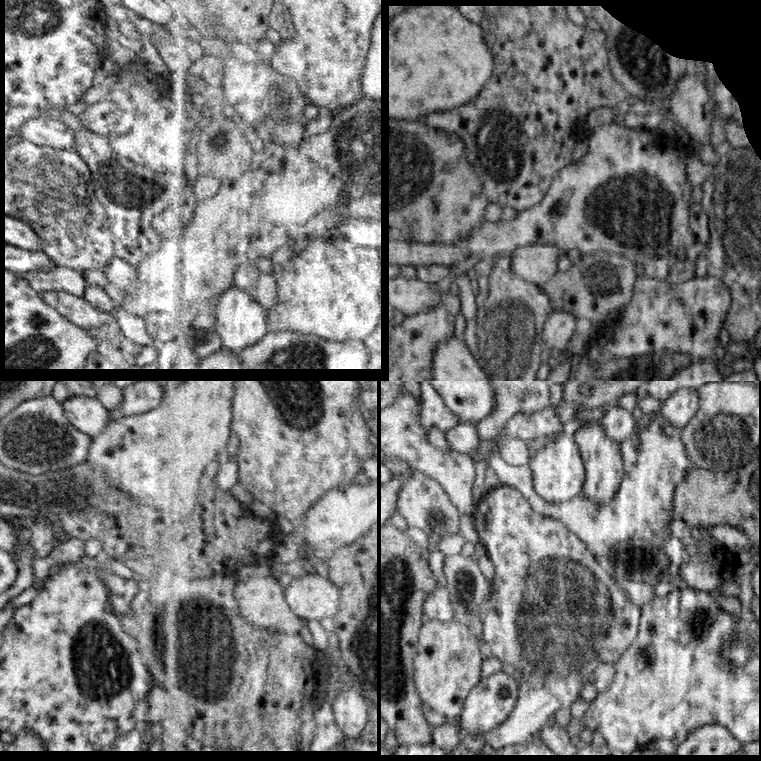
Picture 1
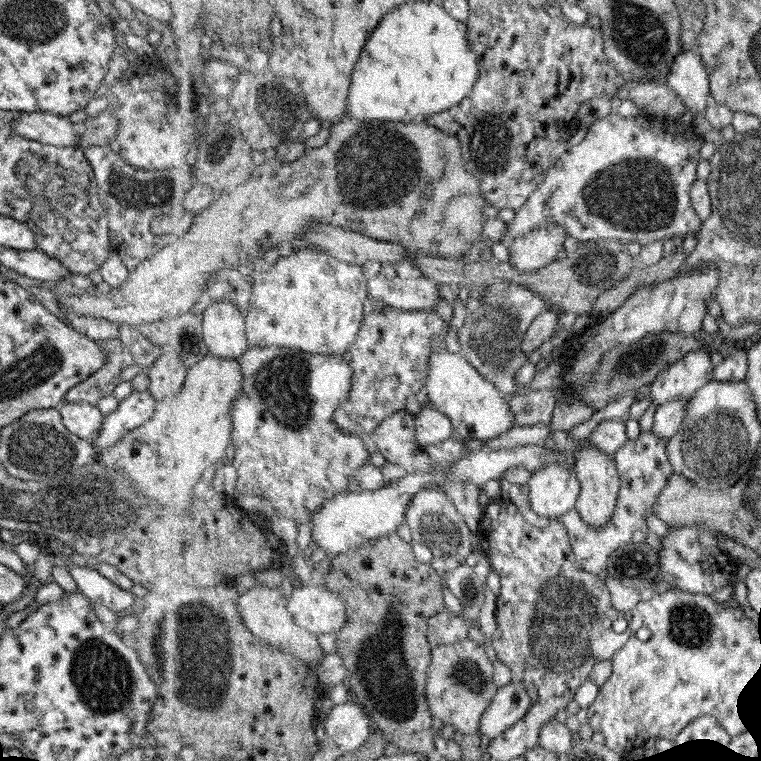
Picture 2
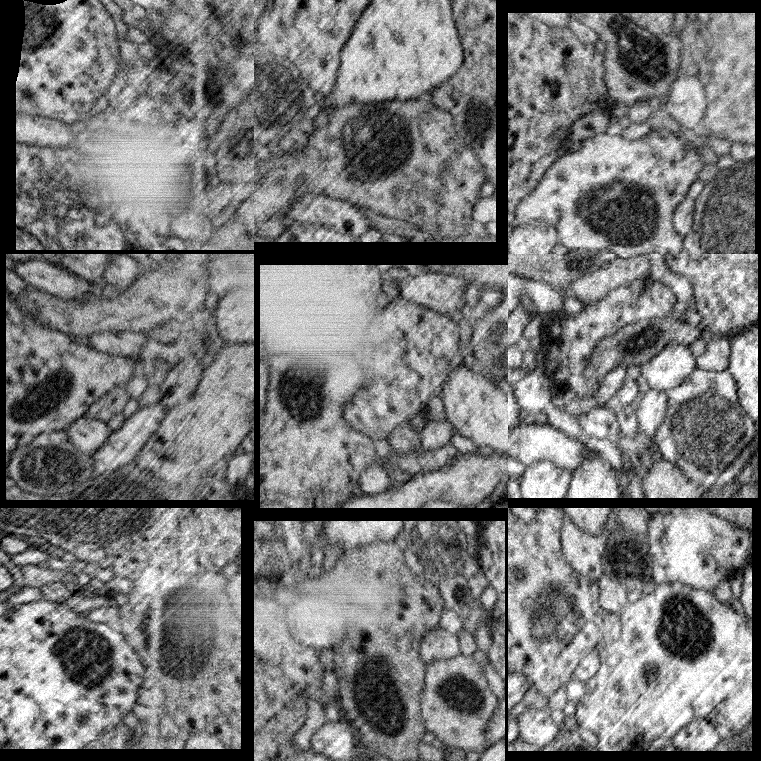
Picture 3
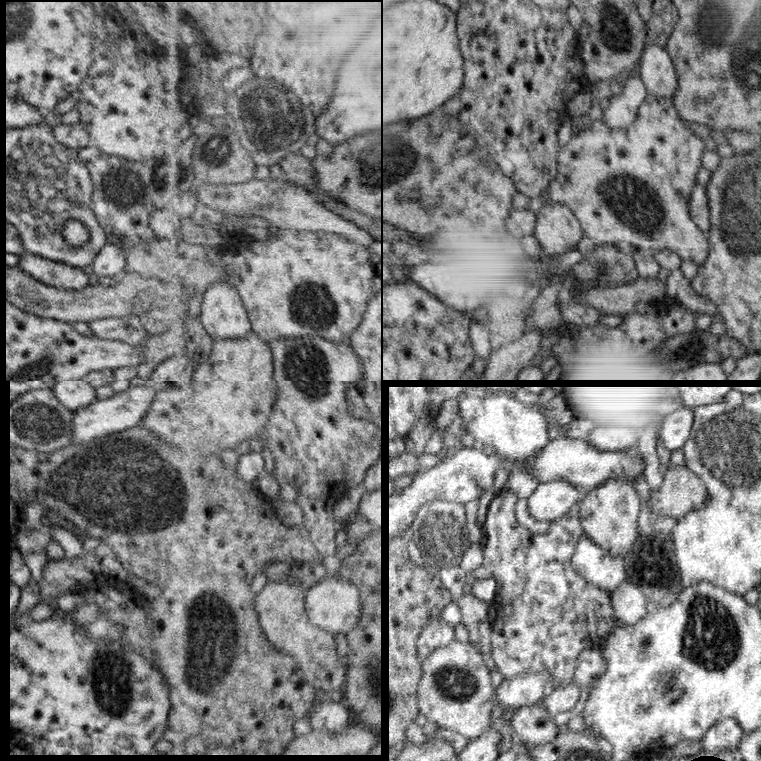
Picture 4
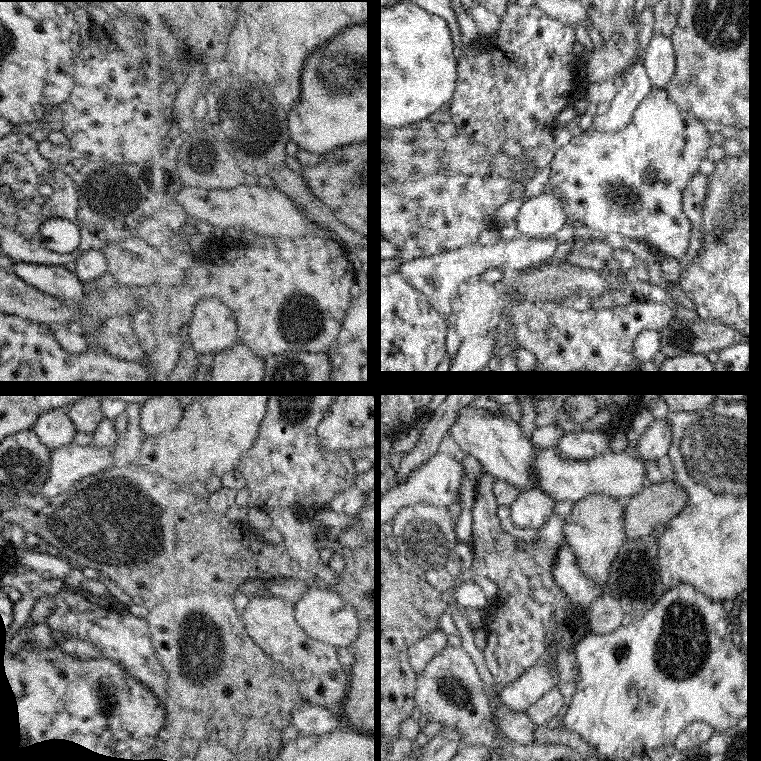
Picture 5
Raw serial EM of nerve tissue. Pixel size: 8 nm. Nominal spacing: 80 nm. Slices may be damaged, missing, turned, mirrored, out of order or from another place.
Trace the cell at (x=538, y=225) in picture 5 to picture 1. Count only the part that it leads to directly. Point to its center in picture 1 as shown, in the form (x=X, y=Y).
(x=538, y=264)

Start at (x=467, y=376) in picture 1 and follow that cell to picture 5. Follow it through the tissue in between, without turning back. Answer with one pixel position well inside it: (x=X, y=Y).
(x=499, y=444)

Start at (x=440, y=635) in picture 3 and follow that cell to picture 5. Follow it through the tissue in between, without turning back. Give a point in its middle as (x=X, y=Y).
(x=422, y=652)

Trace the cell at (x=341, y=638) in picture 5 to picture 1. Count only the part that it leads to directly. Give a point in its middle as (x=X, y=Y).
(x=314, y=597)

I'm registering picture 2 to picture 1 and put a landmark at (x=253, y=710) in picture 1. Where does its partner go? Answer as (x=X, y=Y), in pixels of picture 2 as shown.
(x=252, y=724)

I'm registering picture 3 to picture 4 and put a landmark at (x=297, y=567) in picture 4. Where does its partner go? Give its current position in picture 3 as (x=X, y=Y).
(x=275, y=580)

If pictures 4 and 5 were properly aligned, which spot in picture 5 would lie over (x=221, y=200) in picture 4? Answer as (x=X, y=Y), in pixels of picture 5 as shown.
(x=210, y=207)

